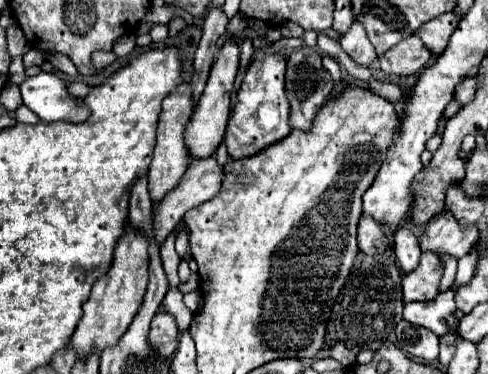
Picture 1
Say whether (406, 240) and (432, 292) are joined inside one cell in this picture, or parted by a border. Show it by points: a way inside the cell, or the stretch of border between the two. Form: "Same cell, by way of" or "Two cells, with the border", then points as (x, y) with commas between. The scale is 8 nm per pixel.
Two cells, with the border (403, 275), (409, 274), (410, 272), (412, 272), (412, 270), (415, 270), (418, 267), (418, 264), (421, 260), (422, 251)

